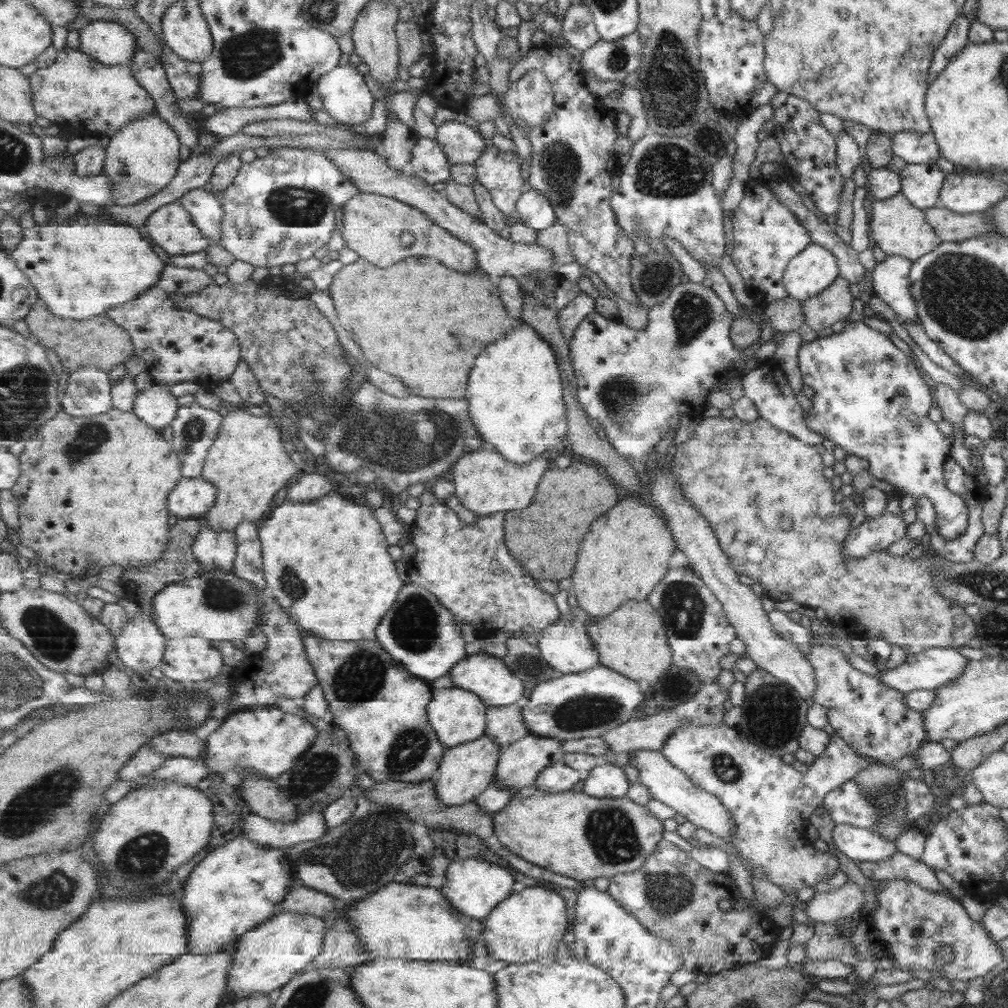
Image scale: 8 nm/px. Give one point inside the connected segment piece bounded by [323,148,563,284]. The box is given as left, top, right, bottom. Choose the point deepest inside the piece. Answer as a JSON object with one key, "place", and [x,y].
{"place":[498,257]}

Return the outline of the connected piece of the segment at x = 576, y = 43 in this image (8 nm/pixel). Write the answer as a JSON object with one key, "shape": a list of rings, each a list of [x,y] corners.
{"shape":[[[582,2],[568,8],[562,23],[561,36],[580,51],[589,50],[602,39],[587,4]]]}

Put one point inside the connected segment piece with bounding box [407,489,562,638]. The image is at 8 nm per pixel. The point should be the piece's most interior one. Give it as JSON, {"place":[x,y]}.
{"place":[468,567]}

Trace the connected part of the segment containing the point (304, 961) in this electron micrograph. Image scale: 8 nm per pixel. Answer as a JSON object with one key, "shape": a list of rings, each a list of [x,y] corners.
{"shape":[[[277,912],[267,922],[245,933],[235,944],[233,964],[228,978],[228,990],[236,999],[257,993],[271,994],[284,987],[291,979],[309,970],[324,947],[328,926],[326,919],[300,912]]]}

